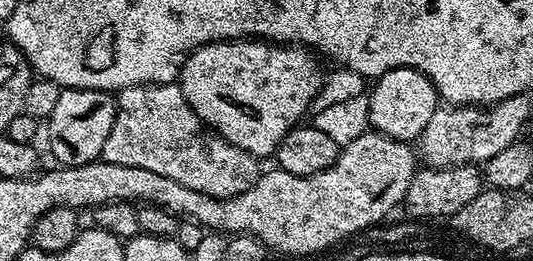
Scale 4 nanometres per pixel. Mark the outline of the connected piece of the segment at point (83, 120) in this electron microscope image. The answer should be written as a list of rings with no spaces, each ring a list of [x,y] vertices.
[[[61,89],[58,104],[46,120],[46,138],[60,166],[81,166],[100,158],[102,144],[114,126],[116,99],[107,90]]]

